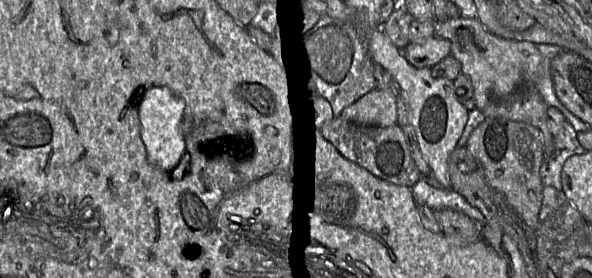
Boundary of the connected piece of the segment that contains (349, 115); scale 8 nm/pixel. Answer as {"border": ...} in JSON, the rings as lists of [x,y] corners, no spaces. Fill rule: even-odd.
{"border":[[[374,89],[344,108],[340,117],[363,126],[391,127],[397,124],[396,89]]]}

